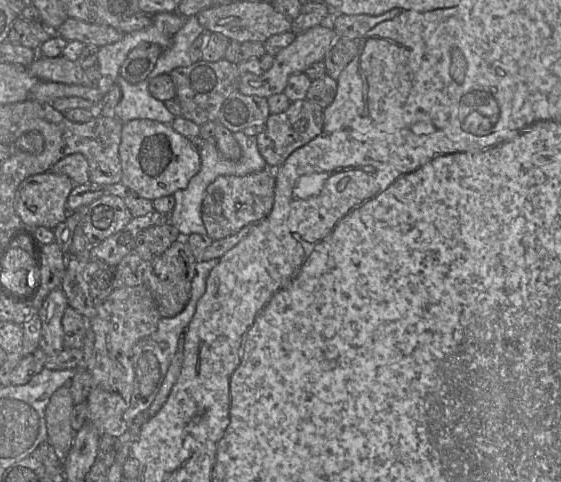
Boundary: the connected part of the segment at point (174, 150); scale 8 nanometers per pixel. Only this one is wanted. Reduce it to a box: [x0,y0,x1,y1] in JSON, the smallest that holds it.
[119,119,200,201]

